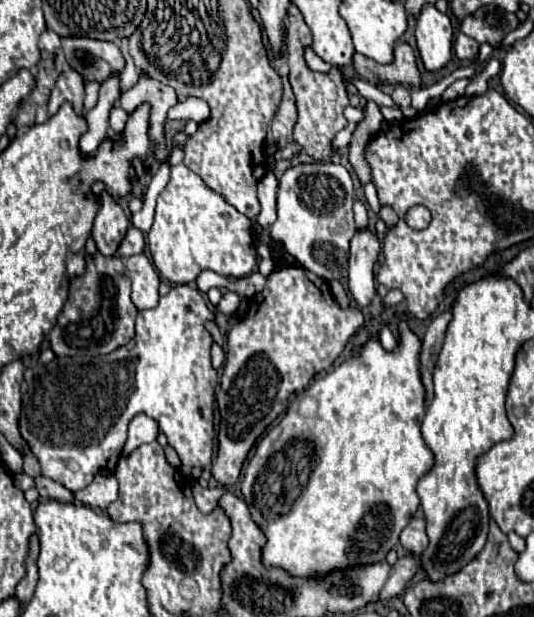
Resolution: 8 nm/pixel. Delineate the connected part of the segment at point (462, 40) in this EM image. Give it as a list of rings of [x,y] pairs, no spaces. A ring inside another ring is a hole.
[[[460,33],[456,37],[456,43],[454,43],[454,53],[460,61],[466,61],[466,59],[474,59],[478,55],[478,49],[480,49],[480,43],[474,41],[472,37]]]

